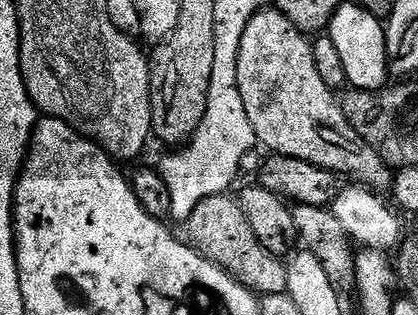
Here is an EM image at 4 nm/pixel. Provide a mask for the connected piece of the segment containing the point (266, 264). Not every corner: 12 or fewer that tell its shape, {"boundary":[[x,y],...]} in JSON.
{"boundary":[[234,194],[205,197],[187,246],[259,297],[287,293],[280,256]]}

